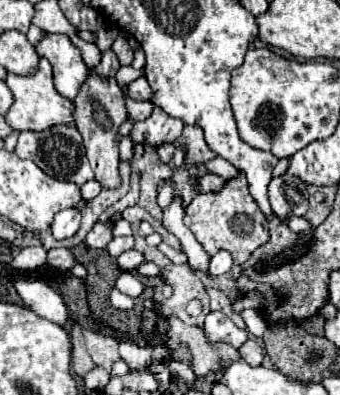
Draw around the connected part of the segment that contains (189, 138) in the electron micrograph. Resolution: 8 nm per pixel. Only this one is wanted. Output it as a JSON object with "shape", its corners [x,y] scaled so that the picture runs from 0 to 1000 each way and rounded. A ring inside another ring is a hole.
{"shape":[[[547,316],[535,347],[518,352],[506,367],[512,367],[518,377],[541,372],[547,403],[553,403],[559,413],[600,413],[600,408],[618,408],[618,403],[635,397],[635,387],[618,382],[612,367],[606,367],[606,357],[594,352],[594,327],[588,327],[588,322],[559,322],[559,316]]]}

